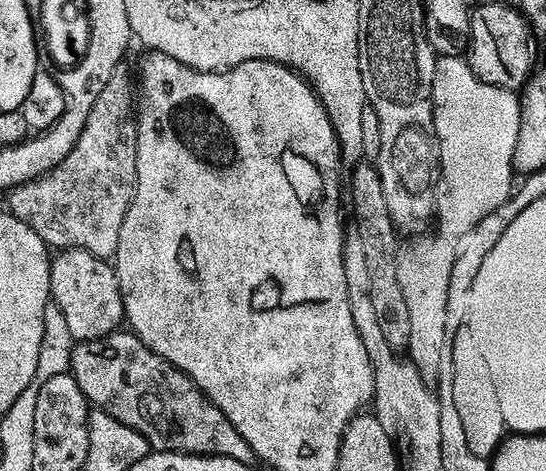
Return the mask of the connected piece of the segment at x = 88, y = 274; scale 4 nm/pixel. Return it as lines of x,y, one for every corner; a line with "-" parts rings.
87,251
62,252
53,263
53,299
56,307
67,321
70,337
79,345
97,345
95,343
115,334
123,324
122,309
118,298
118,274
114,274
106,260
99,260

